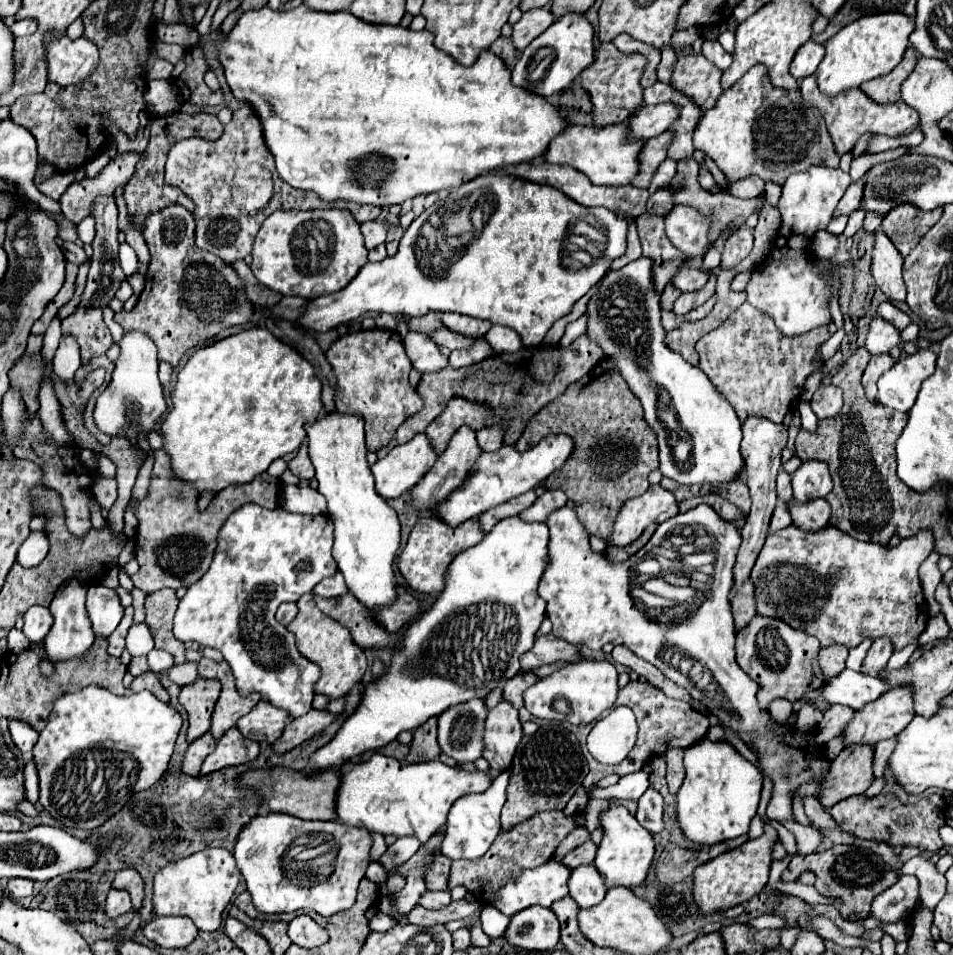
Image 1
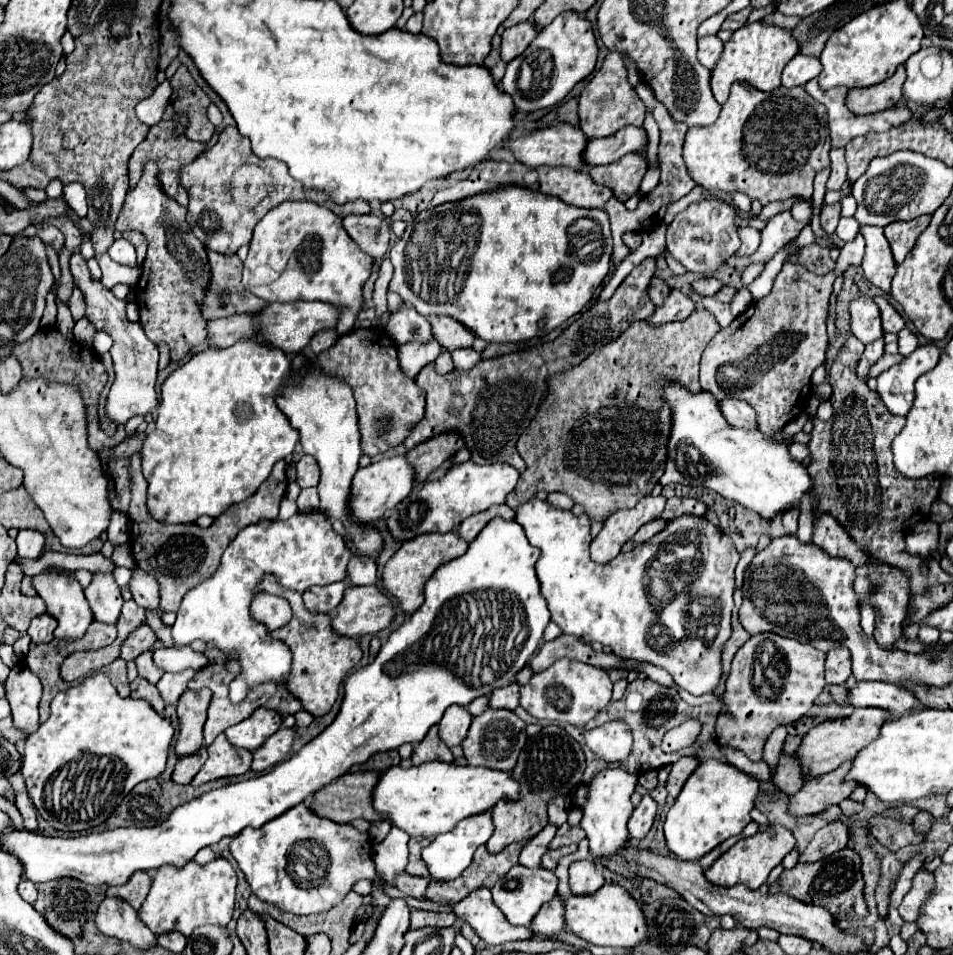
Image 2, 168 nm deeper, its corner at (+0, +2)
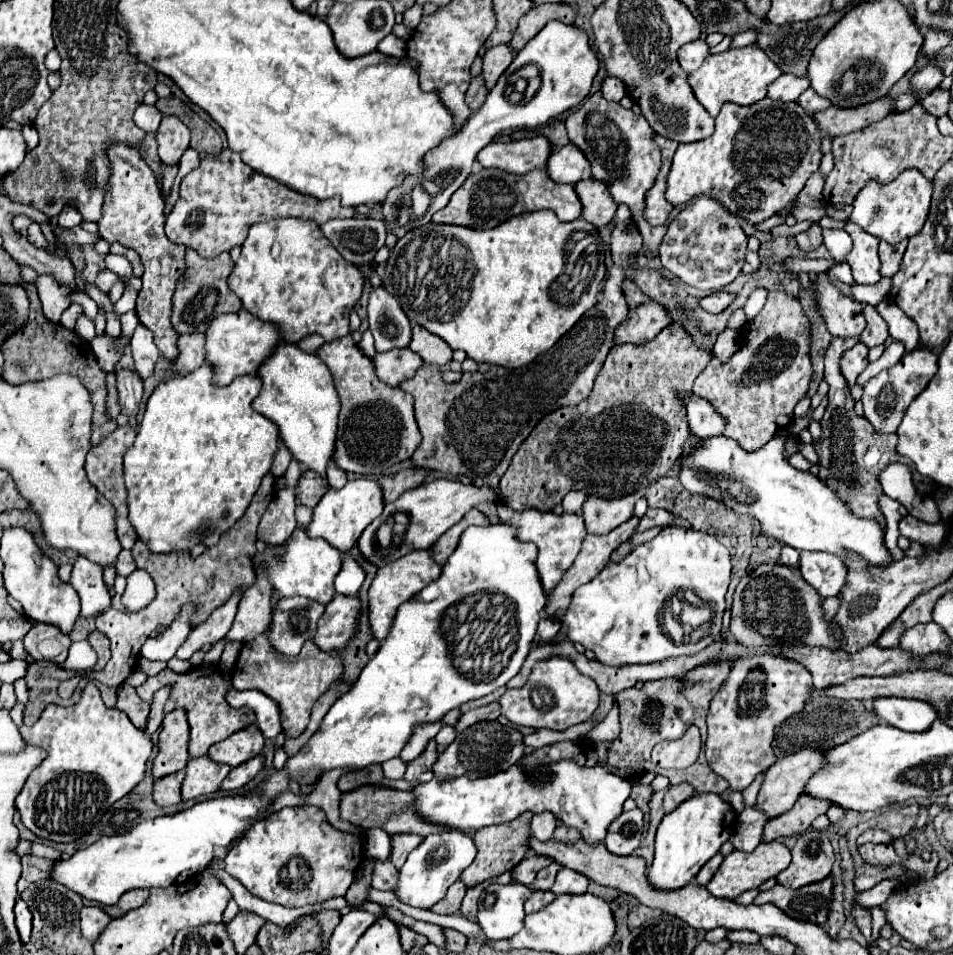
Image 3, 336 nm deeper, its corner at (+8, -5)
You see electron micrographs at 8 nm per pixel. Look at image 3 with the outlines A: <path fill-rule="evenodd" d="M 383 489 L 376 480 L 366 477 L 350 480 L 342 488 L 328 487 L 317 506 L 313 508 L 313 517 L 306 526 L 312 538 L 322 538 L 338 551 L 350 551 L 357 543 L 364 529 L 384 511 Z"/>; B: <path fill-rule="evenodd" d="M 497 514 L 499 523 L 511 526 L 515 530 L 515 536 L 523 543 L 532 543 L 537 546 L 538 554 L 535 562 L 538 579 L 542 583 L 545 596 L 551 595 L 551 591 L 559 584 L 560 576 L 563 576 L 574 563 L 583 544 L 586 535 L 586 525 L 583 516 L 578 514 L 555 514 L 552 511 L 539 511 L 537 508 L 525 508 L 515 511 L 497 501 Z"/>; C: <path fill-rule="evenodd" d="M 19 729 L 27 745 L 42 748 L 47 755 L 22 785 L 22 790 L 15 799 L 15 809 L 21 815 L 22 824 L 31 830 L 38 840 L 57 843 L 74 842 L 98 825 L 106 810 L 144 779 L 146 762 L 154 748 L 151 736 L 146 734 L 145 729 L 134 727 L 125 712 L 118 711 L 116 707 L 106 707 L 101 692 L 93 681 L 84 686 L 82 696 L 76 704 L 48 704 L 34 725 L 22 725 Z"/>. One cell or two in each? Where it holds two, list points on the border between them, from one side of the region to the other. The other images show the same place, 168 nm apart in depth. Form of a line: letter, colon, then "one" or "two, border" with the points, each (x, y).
A: one
B: one
C: one

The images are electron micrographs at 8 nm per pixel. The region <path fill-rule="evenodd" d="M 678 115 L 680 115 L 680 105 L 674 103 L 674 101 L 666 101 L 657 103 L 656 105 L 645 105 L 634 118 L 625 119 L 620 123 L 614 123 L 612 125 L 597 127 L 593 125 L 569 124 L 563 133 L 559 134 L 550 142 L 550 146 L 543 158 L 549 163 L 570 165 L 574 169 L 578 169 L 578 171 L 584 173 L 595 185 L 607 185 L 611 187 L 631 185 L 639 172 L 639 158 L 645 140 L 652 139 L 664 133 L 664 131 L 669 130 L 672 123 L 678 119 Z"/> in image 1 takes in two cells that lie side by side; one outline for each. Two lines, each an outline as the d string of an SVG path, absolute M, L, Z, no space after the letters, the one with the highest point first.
M674 101L645 105L643 109L629 118L631 136L643 140L652 139L670 129L670 126L680 115L680 105Z
M629 119L602 127L569 124L563 133L550 142L543 158L549 163L578 169L595 185L621 187L631 185L638 175L644 144L645 140L631 136Z

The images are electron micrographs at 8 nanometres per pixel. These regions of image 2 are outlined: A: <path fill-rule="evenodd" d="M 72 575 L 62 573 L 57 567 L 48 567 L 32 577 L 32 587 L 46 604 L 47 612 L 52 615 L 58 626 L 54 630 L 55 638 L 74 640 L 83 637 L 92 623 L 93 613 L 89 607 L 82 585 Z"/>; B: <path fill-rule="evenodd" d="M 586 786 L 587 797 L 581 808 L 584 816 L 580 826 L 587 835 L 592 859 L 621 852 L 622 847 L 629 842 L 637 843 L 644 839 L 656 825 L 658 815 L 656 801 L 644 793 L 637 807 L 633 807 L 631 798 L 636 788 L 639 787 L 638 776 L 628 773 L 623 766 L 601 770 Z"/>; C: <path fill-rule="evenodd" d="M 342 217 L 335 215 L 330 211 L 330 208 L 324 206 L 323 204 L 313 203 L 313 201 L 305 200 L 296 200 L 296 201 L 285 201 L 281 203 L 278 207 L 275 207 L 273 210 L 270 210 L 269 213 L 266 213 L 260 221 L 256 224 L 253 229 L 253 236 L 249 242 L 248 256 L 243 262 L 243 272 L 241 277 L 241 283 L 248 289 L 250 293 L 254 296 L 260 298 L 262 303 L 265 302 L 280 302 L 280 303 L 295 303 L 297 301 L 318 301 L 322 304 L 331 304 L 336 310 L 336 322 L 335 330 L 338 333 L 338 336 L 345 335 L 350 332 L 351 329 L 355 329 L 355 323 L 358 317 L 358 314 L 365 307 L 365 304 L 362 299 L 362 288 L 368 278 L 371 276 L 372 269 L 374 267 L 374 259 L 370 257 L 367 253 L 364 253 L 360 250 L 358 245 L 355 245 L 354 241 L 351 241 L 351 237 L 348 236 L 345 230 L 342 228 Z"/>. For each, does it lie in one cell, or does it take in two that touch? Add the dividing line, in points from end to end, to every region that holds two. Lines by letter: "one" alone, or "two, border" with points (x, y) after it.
A: one
B: two, border (635, 808), (629, 814), (626, 823), (628, 836), (632, 840)
C: one

